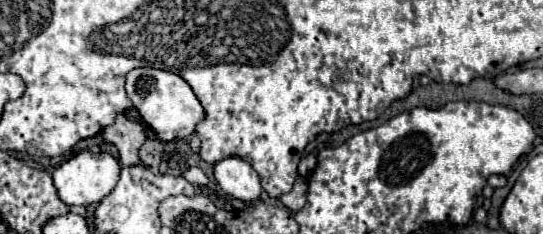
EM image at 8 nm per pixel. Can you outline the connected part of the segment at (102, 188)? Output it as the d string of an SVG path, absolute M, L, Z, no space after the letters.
M88 150L72 156L68 162L64 162L62 166L58 166L52 174L54 178L54 186L58 188L60 200L68 206L76 204L76 206L88 206L88 204L98 204L104 196L108 196L114 186L120 180L120 164L118 160L108 154L108 152L100 152L100 154L92 154Z

